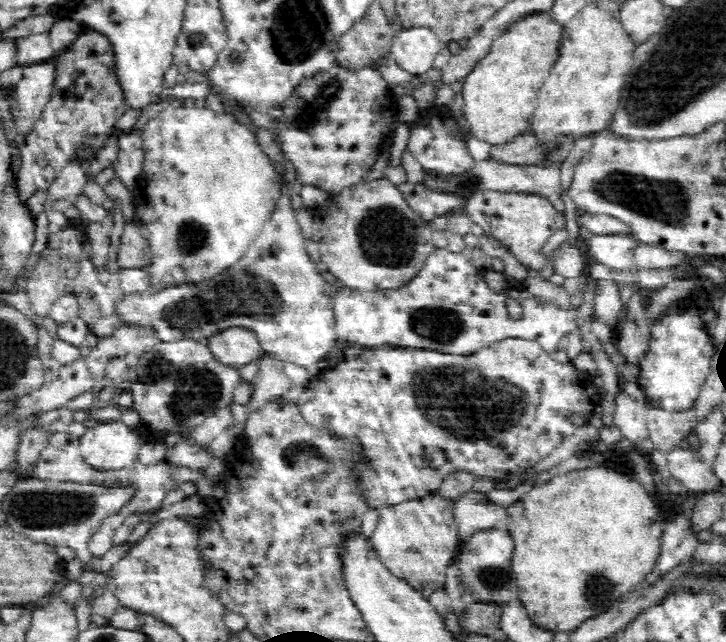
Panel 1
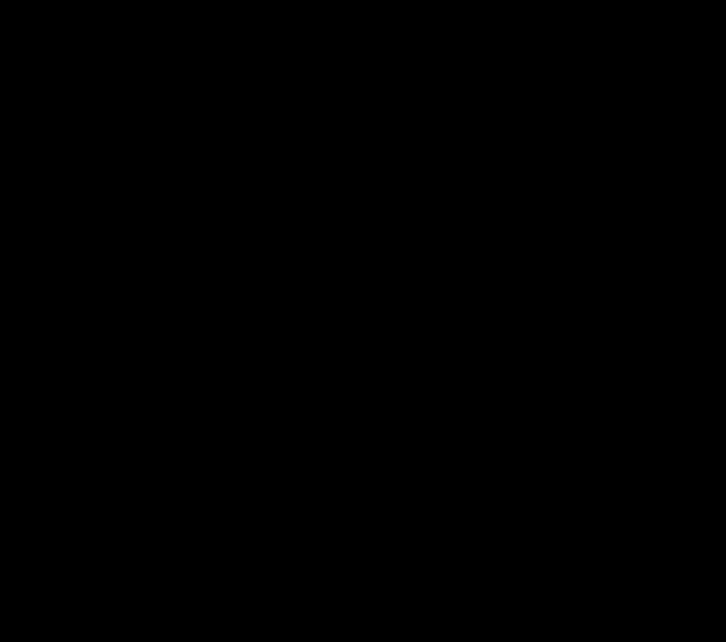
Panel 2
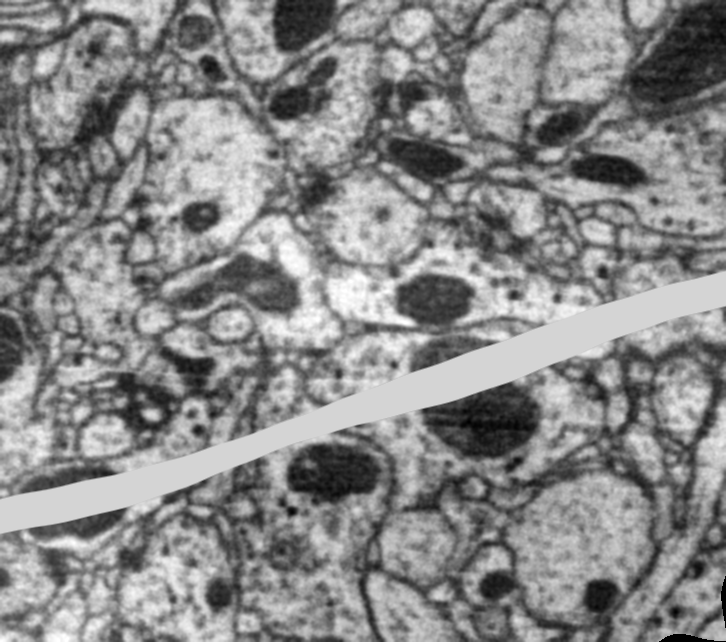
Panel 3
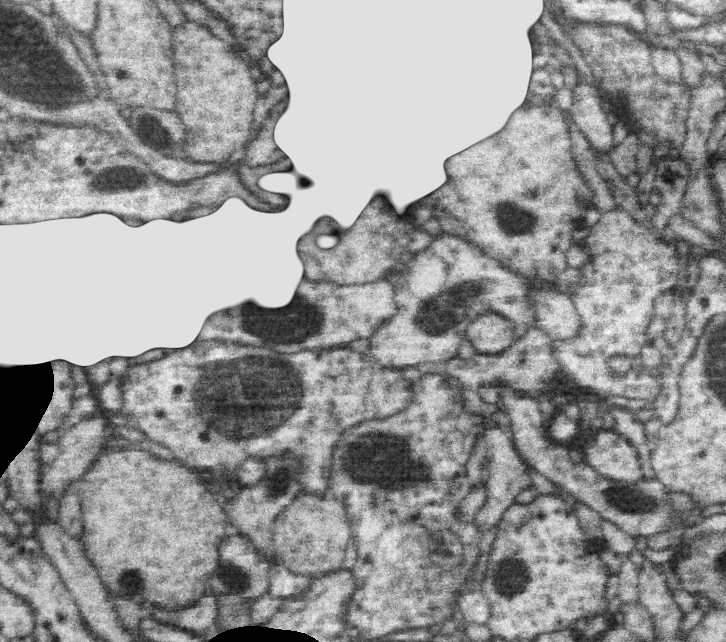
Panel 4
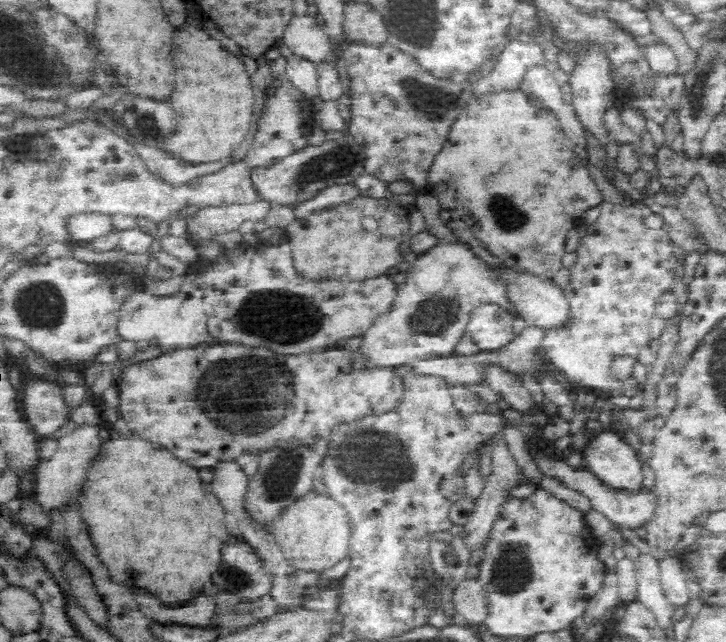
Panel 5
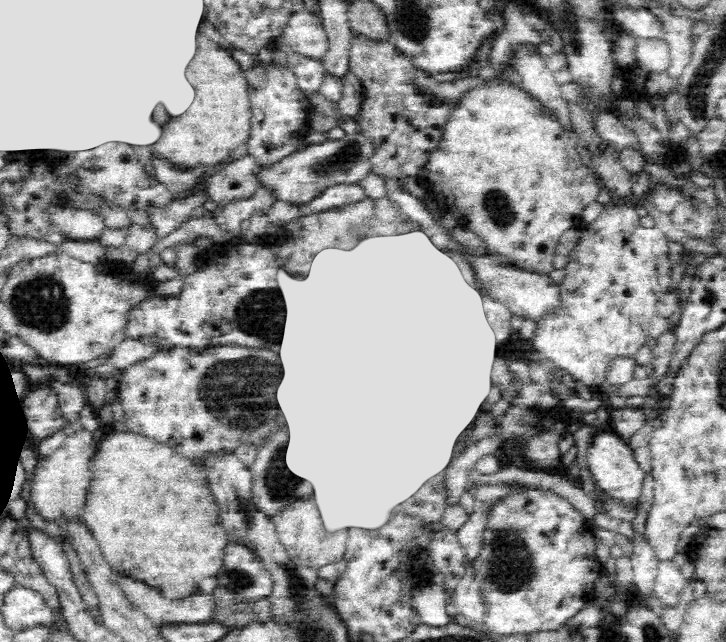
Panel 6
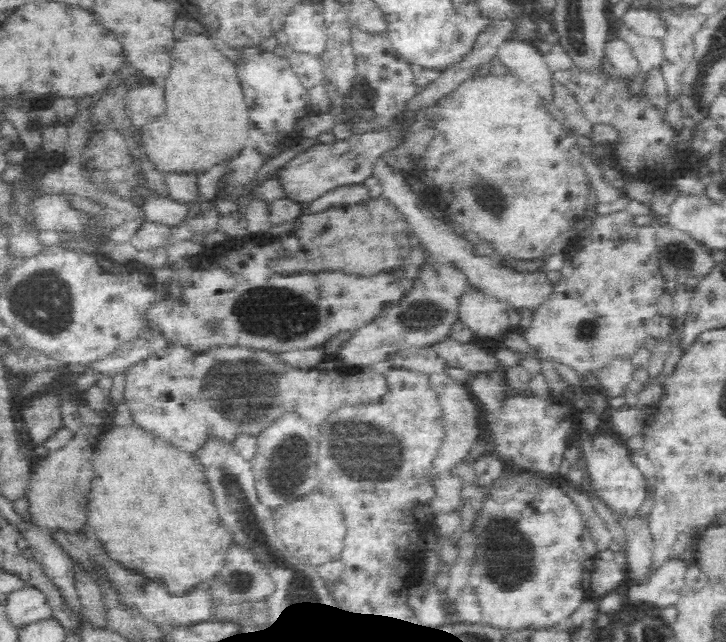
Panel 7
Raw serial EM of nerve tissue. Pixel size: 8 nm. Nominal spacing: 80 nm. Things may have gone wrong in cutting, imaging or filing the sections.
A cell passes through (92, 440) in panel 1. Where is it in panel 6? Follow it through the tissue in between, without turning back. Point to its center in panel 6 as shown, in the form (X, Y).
(618, 476)

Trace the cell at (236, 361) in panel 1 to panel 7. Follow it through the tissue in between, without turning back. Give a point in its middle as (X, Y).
(488, 318)

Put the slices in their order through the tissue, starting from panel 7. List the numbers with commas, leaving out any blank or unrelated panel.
7, 6, 5, 4, 3, 1

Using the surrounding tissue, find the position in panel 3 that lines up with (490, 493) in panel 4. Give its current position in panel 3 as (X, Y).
(238, 503)

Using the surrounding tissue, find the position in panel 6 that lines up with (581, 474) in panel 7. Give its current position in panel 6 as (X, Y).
(581, 474)

